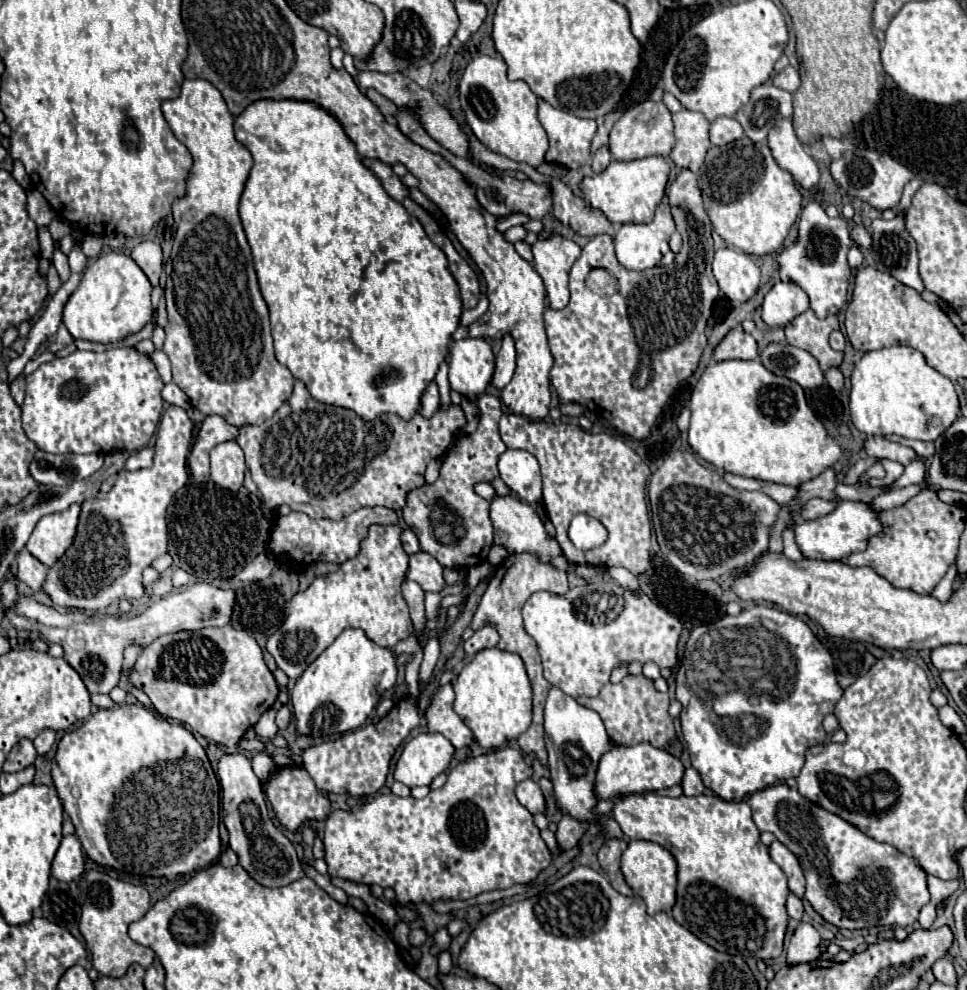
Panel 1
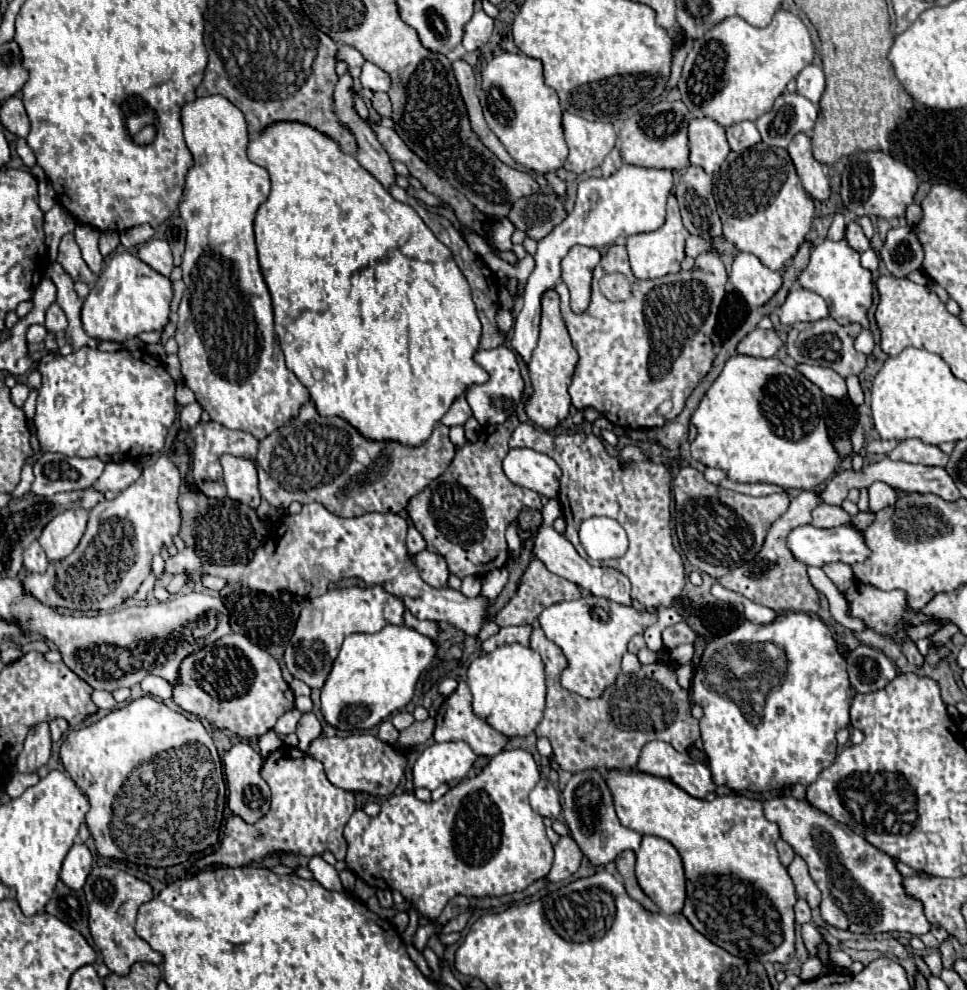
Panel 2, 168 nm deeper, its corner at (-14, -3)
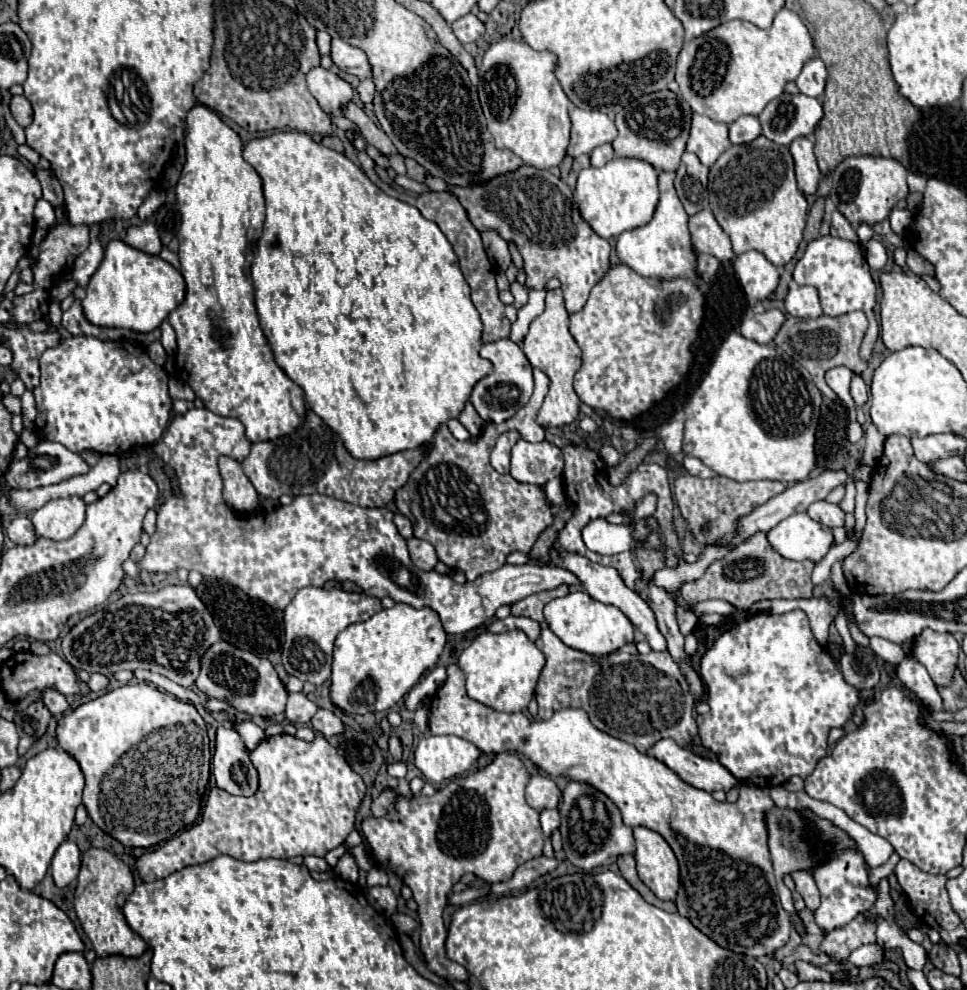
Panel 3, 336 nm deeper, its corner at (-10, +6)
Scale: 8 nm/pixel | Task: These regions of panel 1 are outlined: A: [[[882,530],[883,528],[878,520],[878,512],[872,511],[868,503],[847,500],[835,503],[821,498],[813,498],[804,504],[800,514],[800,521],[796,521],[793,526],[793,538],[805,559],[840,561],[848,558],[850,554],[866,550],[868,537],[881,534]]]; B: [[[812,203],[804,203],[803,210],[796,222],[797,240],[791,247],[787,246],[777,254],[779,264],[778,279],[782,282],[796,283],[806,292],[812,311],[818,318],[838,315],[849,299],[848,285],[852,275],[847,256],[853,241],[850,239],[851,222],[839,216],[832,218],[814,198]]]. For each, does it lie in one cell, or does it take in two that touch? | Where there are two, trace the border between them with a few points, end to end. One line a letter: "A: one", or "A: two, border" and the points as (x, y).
A: two, border (836, 503), (834, 508), (822, 517), (809, 520), (800, 519)
B: one

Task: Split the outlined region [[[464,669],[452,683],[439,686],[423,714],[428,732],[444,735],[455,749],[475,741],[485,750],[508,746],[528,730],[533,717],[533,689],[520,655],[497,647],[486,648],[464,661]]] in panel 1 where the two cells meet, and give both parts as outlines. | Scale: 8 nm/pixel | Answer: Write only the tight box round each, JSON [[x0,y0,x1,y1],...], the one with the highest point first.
[[452,646,533,751],[423,683,475,749]]

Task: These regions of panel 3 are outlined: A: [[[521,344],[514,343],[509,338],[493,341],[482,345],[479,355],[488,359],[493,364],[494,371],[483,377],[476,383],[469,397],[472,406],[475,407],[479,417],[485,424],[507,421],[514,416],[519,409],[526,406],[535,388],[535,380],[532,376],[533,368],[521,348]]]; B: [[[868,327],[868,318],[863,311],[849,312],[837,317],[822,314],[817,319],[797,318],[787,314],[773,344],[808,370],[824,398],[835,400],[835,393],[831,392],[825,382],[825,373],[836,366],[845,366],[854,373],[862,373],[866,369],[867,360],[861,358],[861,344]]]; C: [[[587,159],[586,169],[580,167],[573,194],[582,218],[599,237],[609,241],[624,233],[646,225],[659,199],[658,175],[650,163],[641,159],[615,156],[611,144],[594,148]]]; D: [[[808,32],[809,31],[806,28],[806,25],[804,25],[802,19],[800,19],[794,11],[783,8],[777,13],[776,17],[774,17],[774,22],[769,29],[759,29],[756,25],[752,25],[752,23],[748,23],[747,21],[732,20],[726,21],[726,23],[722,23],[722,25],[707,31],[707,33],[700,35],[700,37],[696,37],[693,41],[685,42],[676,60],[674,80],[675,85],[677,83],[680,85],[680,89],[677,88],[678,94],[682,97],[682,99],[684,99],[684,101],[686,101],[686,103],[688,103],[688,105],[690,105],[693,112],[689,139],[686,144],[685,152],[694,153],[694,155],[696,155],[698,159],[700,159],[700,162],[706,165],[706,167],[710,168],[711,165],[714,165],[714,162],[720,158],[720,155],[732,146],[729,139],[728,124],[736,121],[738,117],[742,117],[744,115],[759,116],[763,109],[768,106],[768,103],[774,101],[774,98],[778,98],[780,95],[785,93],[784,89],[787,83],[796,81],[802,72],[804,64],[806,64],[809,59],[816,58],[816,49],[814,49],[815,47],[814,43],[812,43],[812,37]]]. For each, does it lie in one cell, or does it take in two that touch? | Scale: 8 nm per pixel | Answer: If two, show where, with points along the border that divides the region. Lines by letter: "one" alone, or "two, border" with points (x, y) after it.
A: one
B: one
C: two, border (614, 155), (601, 166), (587, 165)
D: two, border (693, 114), (696, 112), (706, 114), (714, 120), (727, 124)

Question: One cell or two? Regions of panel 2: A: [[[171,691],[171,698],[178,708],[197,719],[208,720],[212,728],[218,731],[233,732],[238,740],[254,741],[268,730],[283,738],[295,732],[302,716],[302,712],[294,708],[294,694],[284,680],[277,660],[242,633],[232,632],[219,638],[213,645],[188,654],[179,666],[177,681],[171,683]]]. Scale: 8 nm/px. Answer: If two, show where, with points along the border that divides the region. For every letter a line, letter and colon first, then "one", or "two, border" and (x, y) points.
A: two, border (294, 708), (286, 711), (275, 722), (273, 729)

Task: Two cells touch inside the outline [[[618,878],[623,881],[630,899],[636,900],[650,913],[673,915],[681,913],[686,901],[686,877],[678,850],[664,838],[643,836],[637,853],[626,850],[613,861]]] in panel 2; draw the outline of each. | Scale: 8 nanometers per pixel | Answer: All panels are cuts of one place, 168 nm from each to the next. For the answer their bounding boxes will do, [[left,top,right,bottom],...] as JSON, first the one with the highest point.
[[634,835,686,915],[614,850,661,913]]

